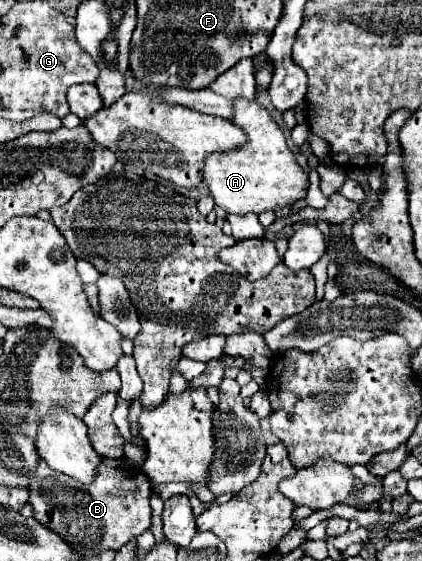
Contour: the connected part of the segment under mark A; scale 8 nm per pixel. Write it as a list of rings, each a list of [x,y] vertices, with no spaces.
[[[236,98],[234,100],[234,116],[230,120],[234,124],[238,124],[238,128],[244,130],[248,142],[244,142],[242,146],[236,146],[234,150],[228,150],[226,154],[208,154],[206,156],[206,162],[202,166],[202,174],[204,174],[204,182],[210,188],[210,194],[214,196],[214,202],[222,210],[226,210],[228,214],[248,214],[248,212],[260,214],[264,210],[276,210],[282,206],[292,206],[298,200],[302,200],[306,196],[306,190],[308,190],[308,176],[298,166],[294,154],[286,146],[286,138],[284,138],[282,130],[272,120],[272,116],[256,100]]]

